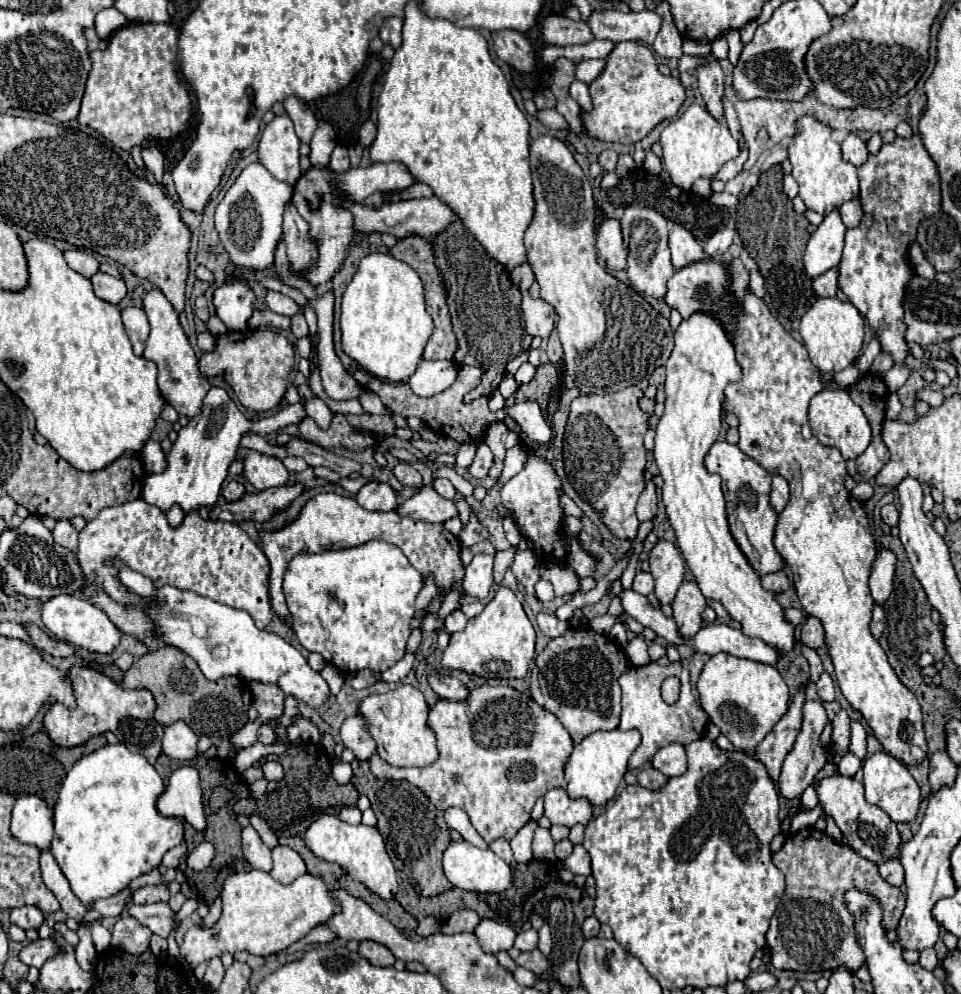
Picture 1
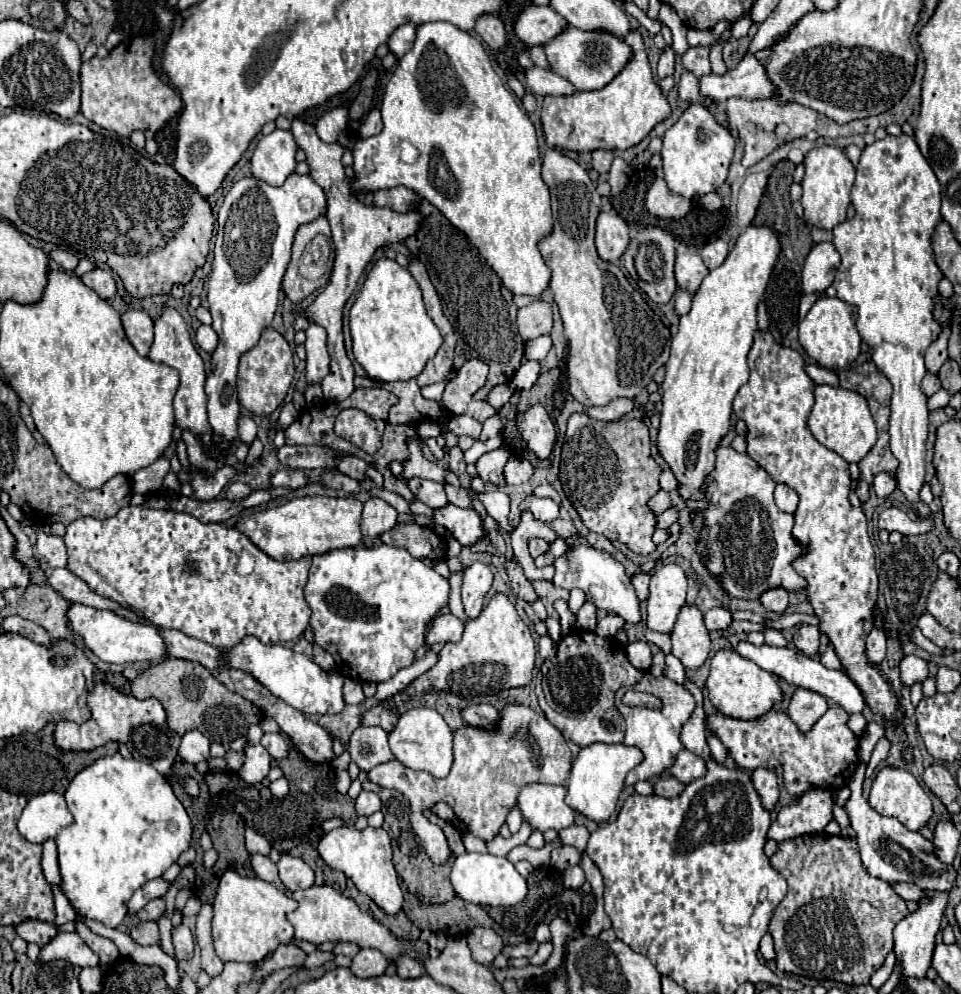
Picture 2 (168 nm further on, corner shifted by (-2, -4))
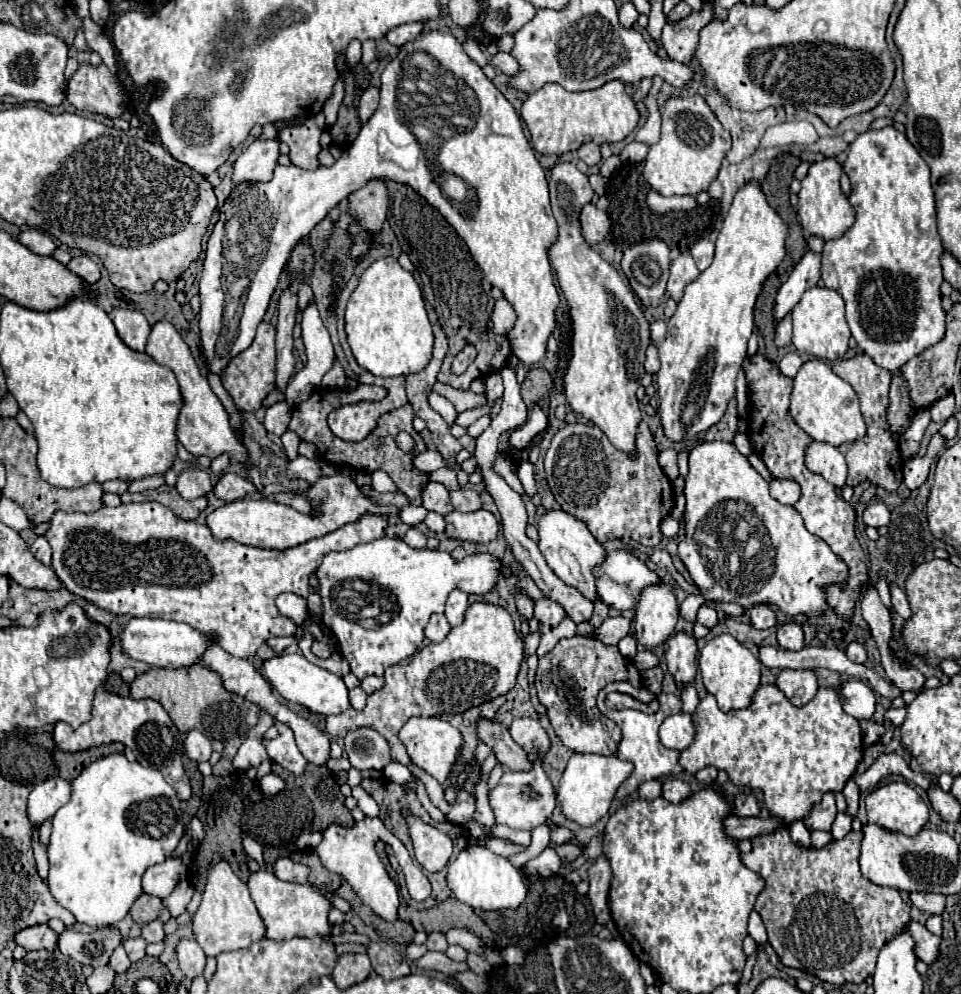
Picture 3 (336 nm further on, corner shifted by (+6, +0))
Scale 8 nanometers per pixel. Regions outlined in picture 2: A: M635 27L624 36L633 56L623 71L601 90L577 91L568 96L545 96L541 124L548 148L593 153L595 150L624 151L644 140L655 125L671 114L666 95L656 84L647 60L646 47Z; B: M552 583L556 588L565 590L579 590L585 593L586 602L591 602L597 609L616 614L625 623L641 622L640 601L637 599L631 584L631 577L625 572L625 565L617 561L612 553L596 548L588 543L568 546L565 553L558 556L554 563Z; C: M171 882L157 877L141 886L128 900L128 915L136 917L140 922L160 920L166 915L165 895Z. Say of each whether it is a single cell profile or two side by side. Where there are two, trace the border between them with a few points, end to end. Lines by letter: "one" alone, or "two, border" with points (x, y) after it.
A: one
B: one
C: two, border (163, 897), (150, 899), (135, 915)

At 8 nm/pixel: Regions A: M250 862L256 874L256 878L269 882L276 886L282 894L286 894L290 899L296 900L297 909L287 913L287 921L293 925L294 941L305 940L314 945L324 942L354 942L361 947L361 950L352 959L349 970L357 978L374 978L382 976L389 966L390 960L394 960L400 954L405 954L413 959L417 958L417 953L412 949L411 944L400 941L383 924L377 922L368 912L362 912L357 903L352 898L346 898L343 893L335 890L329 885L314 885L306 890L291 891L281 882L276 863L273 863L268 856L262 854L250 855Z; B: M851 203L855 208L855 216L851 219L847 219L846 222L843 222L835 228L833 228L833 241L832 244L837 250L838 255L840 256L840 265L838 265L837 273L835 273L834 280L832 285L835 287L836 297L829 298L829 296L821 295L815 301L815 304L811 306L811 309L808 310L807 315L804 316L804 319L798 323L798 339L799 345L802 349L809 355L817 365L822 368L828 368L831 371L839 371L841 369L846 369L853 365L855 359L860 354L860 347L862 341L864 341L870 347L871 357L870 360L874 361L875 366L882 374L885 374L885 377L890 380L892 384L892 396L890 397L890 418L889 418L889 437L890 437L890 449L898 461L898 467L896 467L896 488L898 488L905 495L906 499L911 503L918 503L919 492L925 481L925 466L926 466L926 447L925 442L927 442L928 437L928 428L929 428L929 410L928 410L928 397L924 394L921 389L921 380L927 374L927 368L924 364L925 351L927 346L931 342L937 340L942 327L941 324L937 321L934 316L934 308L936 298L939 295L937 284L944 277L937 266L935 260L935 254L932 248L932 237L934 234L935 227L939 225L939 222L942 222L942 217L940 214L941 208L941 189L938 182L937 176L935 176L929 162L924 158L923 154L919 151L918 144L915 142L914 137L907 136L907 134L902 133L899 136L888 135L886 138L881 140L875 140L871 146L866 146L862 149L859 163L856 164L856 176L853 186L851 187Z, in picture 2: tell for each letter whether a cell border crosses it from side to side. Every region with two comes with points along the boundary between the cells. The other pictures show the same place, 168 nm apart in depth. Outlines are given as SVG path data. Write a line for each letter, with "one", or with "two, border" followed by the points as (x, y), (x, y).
A: two, border (361, 948), (376, 948), (389, 960)
B: two, border (835, 297), (850, 303), (855, 308), (854, 326), (862, 340)

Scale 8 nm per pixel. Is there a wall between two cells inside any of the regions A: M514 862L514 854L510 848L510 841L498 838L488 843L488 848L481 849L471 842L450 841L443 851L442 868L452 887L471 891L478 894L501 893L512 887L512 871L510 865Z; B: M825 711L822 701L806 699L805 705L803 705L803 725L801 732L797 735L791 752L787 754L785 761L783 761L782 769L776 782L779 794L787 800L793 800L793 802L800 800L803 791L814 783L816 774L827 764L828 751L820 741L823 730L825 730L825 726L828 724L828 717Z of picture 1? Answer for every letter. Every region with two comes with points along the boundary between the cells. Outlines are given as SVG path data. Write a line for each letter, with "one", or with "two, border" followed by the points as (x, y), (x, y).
A: two, border (488, 848), (499, 856), (509, 865)
B: one

